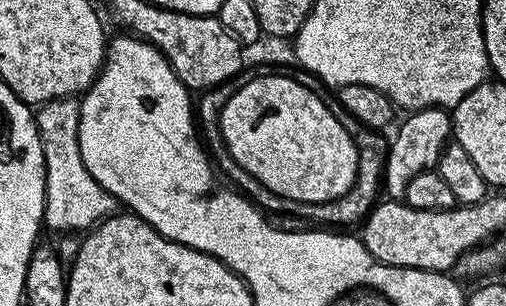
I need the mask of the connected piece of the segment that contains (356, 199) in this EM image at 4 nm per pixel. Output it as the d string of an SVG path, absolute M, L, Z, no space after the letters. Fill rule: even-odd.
M233 79L231 81L223 81L221 85L215 85L214 88L207 90L203 94L204 97L198 101L198 125L202 130L203 140L206 142L207 152L210 154L211 160L214 162L215 168L224 177L229 177L233 181L231 184L235 186L239 192L243 193L257 209L265 214L285 213L288 217L301 217L304 221L313 221L316 227L348 227L344 225L352 225L363 222L371 211L376 208L378 198L382 193L382 178L385 174L385 150L380 150L381 138L377 136L373 130L365 127L365 125L357 125L355 123L348 125L348 133L356 140L356 145L368 145L368 153L360 153L360 162L358 163L358 175L356 183L350 187L350 191L346 191L346 195L342 195L333 201L323 201L322 203L306 203L305 201L291 201L282 195L278 195L274 191L270 191L270 187L266 187L262 183L258 183L258 179L254 179L254 175L248 172L236 162L227 149L224 147L224 140L220 134L220 112L225 103L230 99L230 95L234 95L240 90L241 82Z

